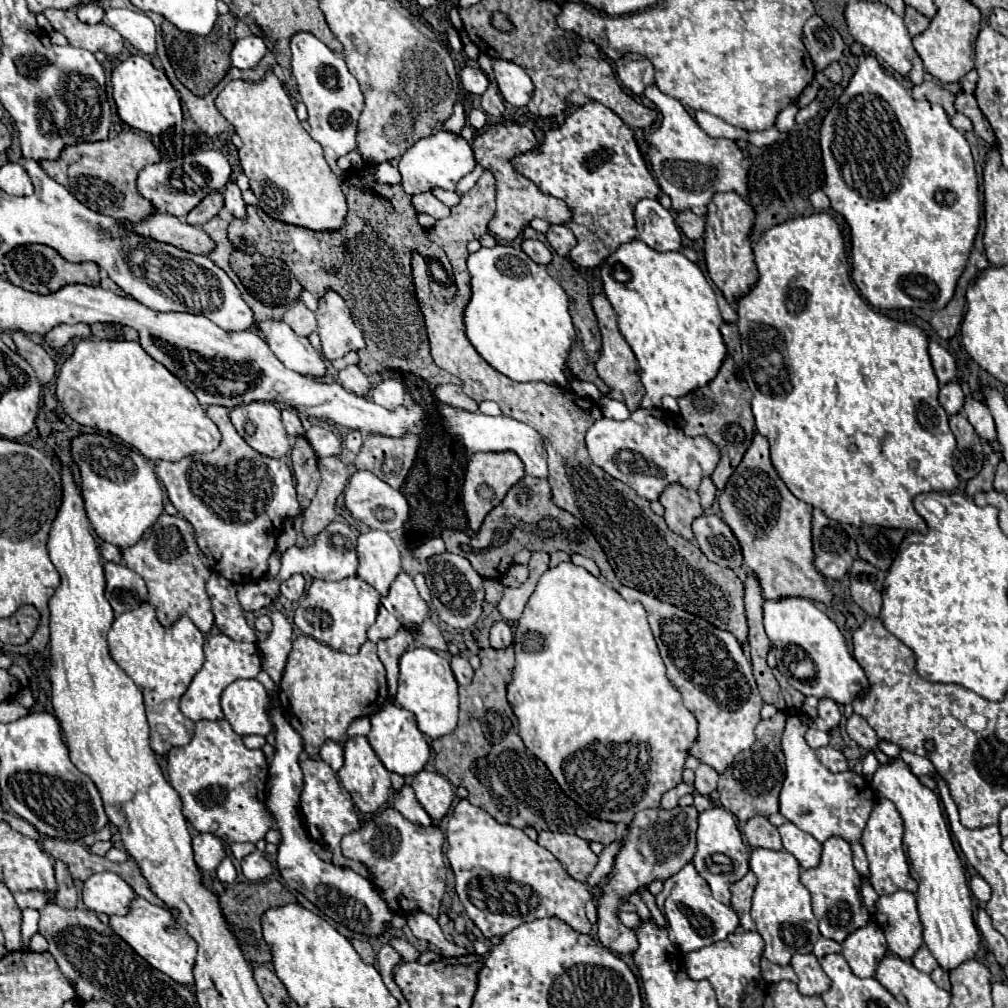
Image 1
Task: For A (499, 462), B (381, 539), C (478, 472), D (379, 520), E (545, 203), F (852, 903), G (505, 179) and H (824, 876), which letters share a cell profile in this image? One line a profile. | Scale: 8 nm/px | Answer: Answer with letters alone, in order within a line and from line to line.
A C
B
D
E G
F H

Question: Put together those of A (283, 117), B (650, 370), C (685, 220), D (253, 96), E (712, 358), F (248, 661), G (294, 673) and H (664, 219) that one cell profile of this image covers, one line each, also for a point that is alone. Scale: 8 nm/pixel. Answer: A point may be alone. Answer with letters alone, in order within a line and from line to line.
A D
B E
C
F
G
H

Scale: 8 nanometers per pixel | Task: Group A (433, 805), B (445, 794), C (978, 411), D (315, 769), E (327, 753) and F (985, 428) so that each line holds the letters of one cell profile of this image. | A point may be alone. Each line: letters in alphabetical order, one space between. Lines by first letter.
A B
C F
D
E

